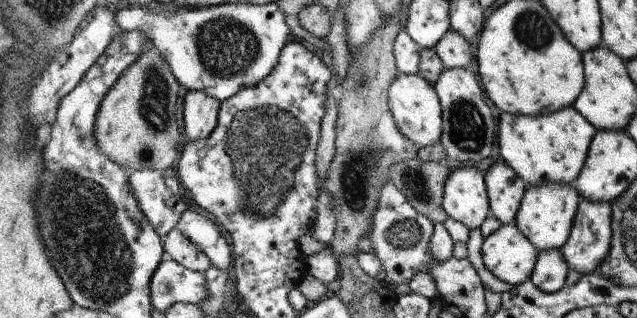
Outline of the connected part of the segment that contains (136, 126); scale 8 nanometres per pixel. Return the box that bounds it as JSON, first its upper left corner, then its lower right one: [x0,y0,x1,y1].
[97,42,184,171]

